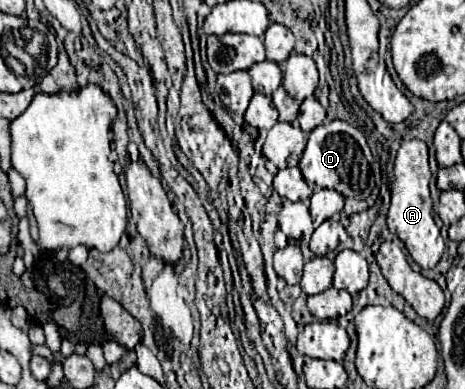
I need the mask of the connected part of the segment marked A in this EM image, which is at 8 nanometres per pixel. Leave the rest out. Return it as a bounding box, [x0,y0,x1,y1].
[387,140,445,268]

